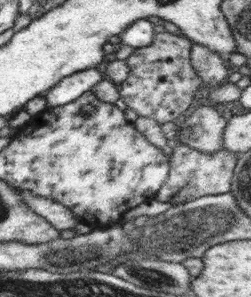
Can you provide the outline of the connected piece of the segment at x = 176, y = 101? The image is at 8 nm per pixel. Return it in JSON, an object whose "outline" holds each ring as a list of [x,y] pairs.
{"outline":[[[161,32],[155,34],[150,46],[134,51],[124,62],[130,69],[128,78],[119,84],[120,98],[127,107],[135,110],[139,118],[155,118],[160,125],[165,122],[179,122],[183,119],[183,112],[195,104],[195,92],[204,89],[203,82],[198,78],[192,68],[190,52],[193,43],[185,35],[170,34]]]}

